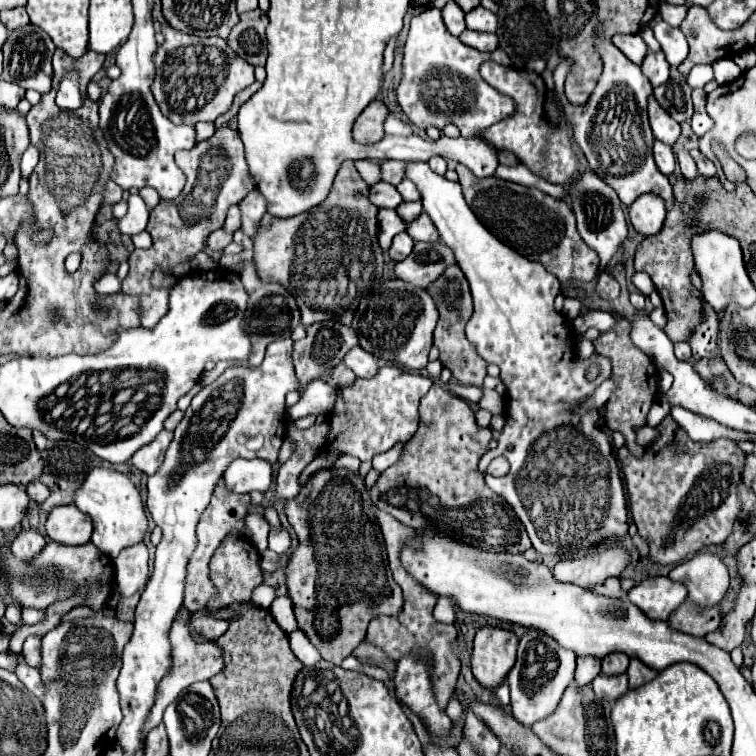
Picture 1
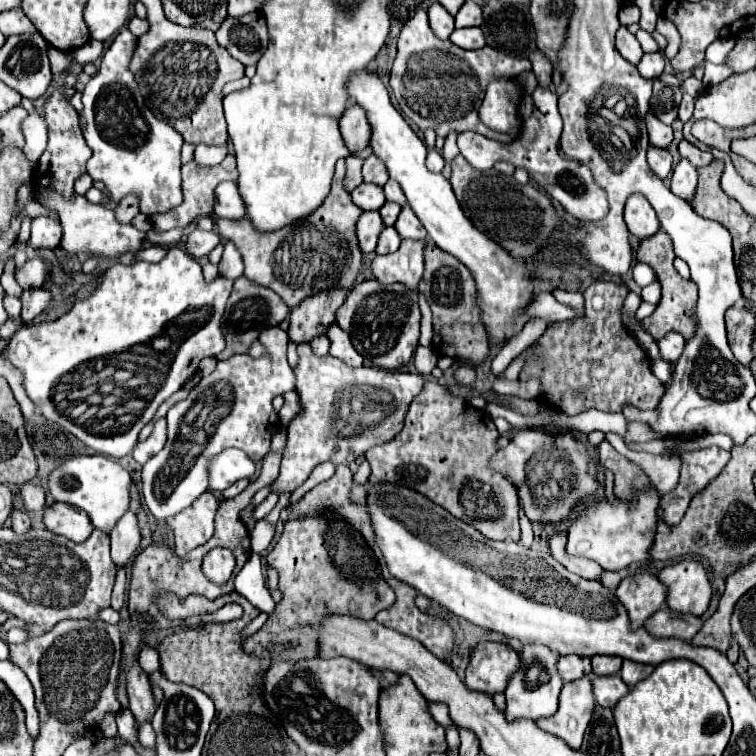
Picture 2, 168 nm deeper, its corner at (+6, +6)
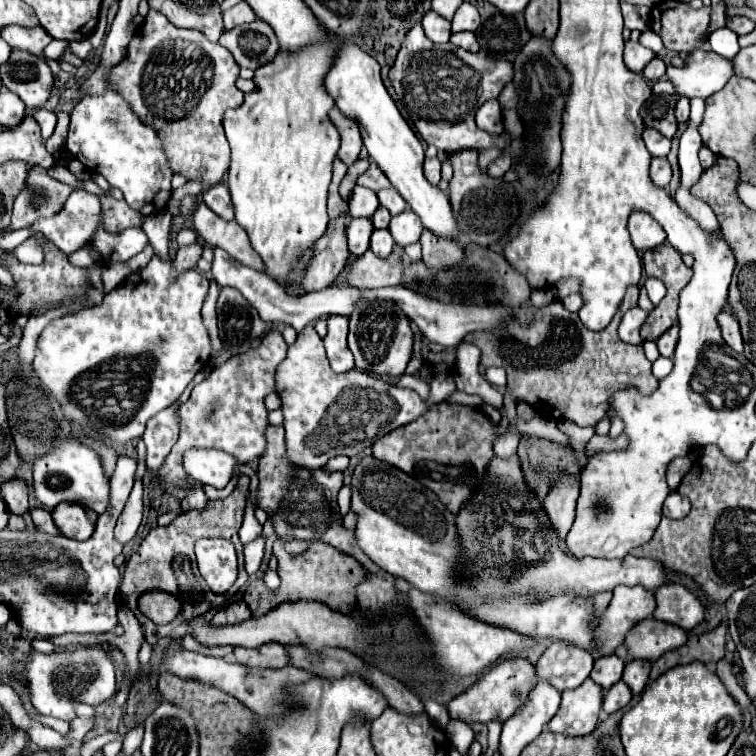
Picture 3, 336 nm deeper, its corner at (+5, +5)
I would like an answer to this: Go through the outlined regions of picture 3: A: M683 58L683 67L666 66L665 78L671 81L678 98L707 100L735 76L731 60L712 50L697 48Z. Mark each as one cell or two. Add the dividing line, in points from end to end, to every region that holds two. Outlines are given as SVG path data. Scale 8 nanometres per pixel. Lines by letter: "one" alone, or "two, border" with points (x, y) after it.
A: one

